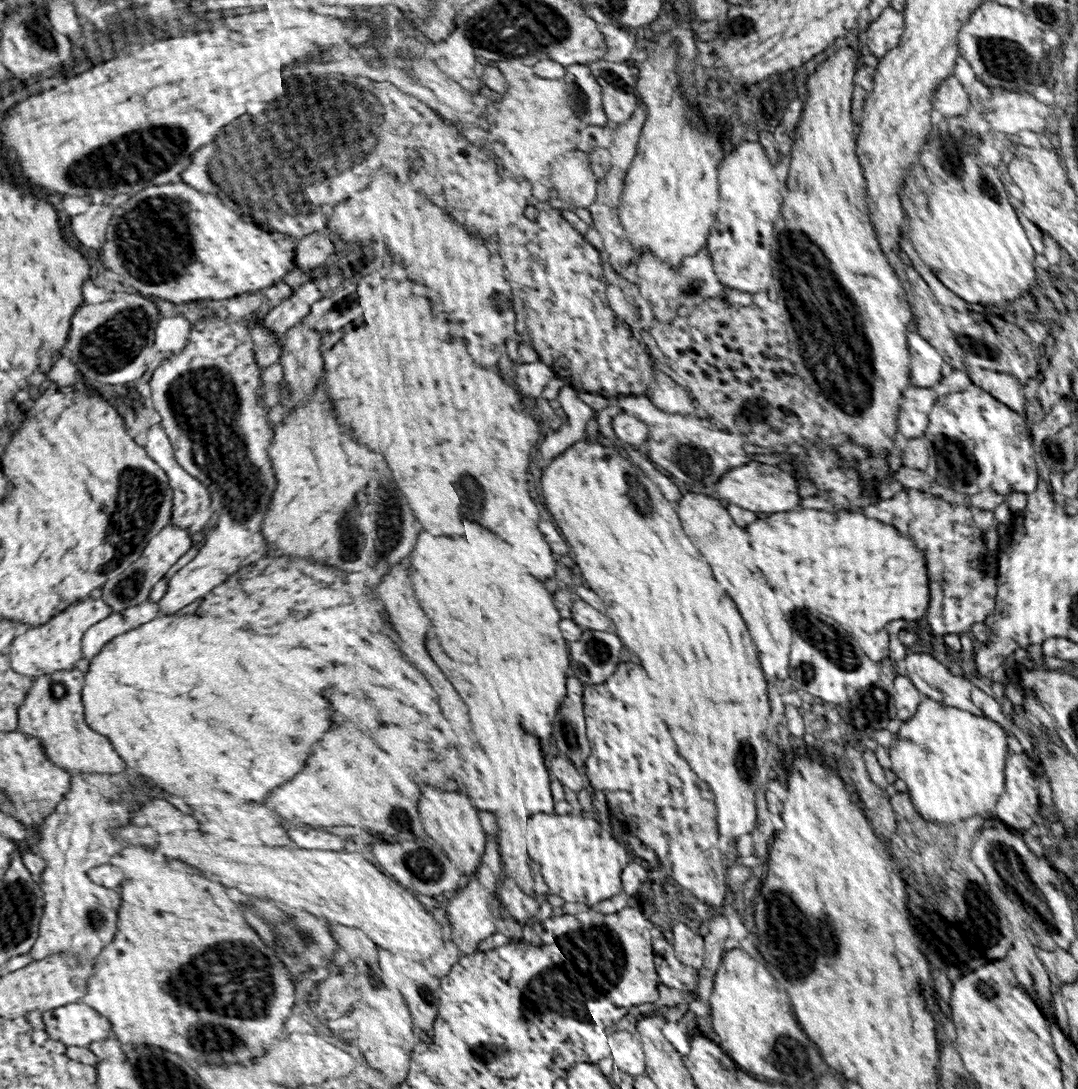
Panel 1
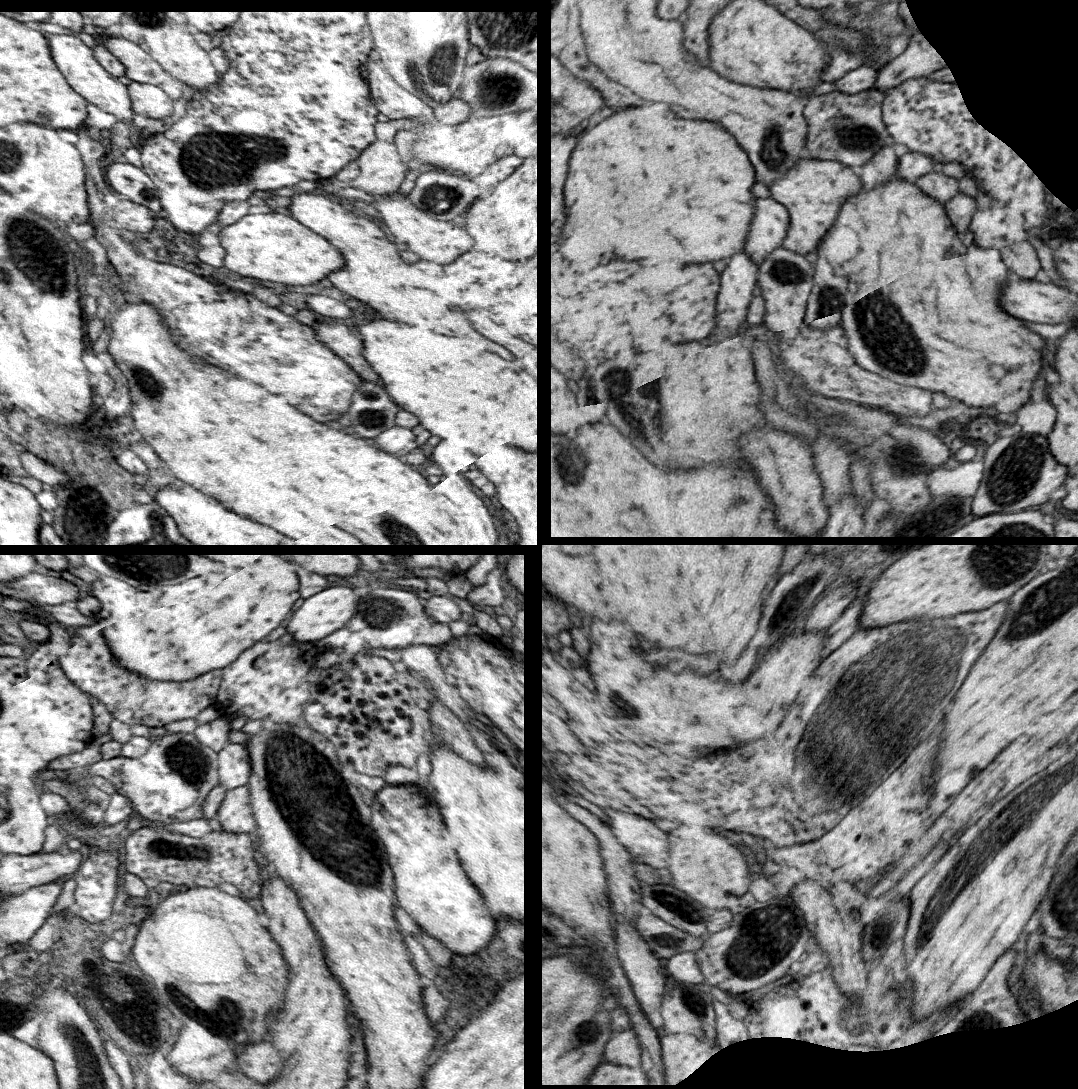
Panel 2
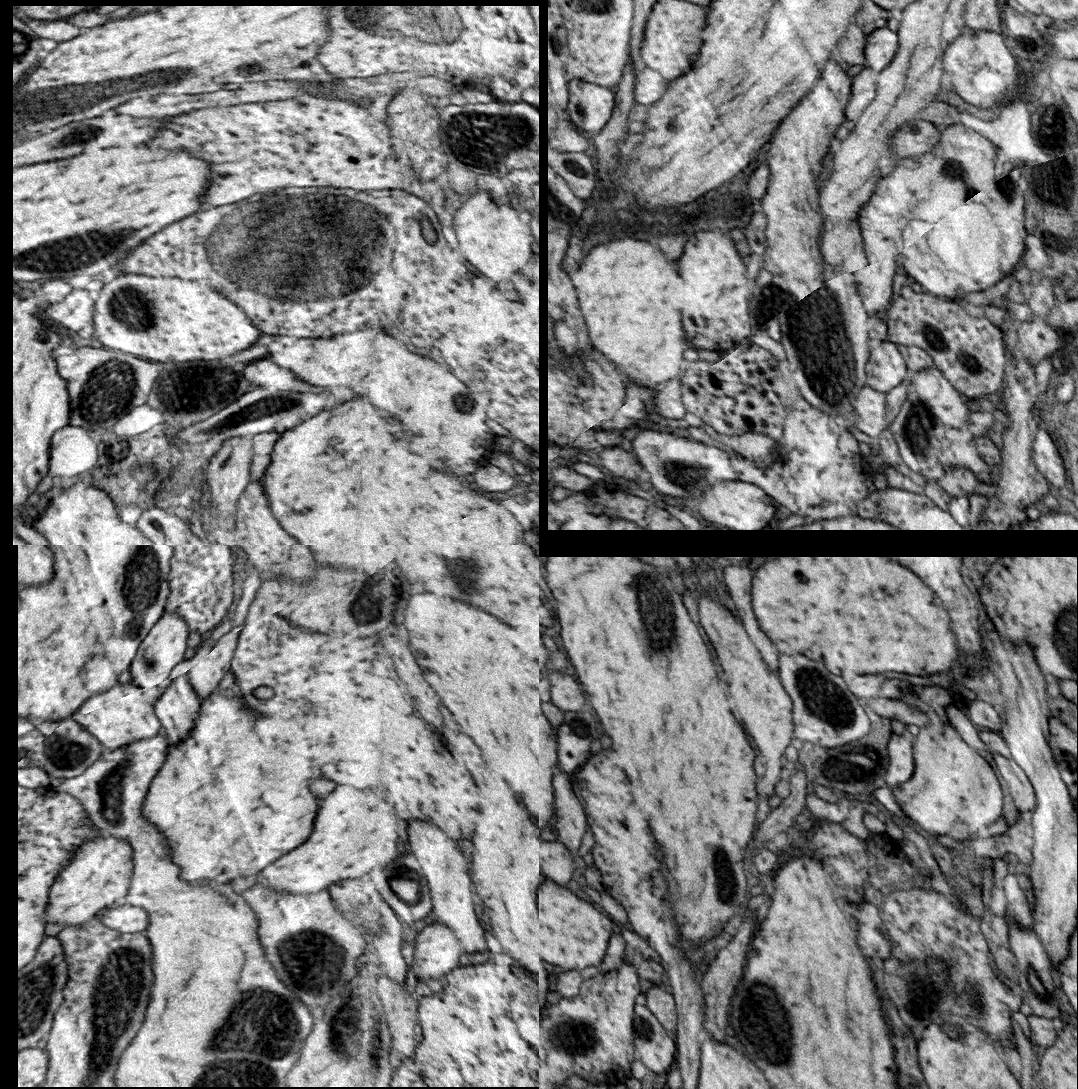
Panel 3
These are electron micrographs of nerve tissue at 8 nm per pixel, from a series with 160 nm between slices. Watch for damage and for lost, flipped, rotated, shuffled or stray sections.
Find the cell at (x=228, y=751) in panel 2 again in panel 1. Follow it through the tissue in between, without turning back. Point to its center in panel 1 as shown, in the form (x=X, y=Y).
(x=917, y=409)

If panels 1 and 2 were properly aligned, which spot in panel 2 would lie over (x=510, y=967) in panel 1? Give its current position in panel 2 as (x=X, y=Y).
(x=308, y=158)

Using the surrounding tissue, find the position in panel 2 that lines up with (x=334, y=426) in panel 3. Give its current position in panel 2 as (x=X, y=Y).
(x=738, y=604)

